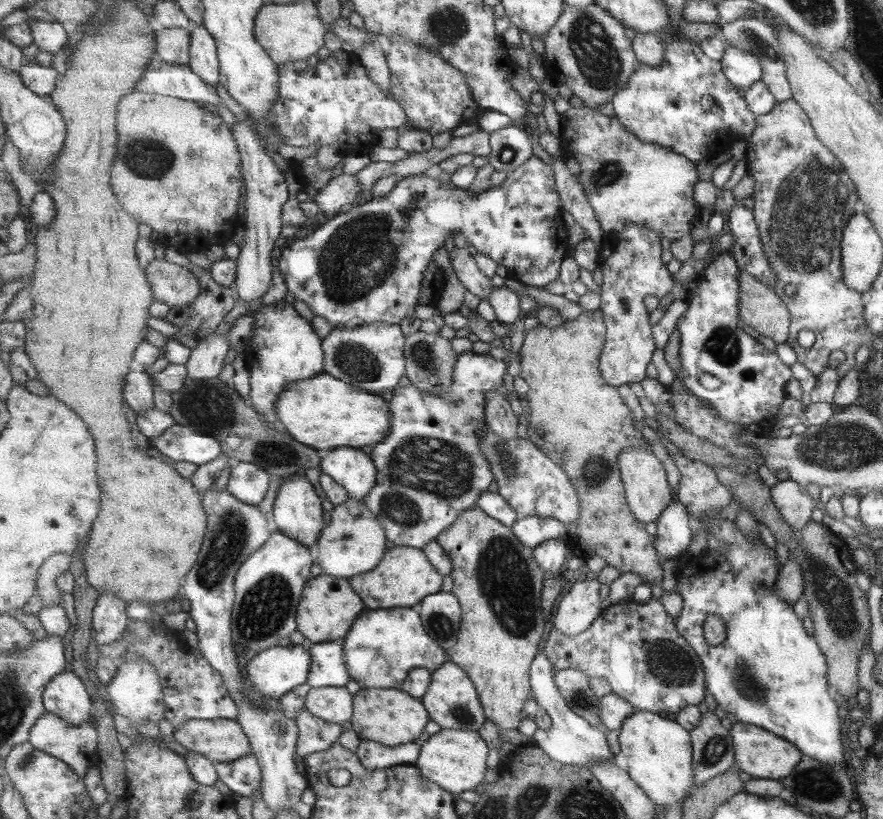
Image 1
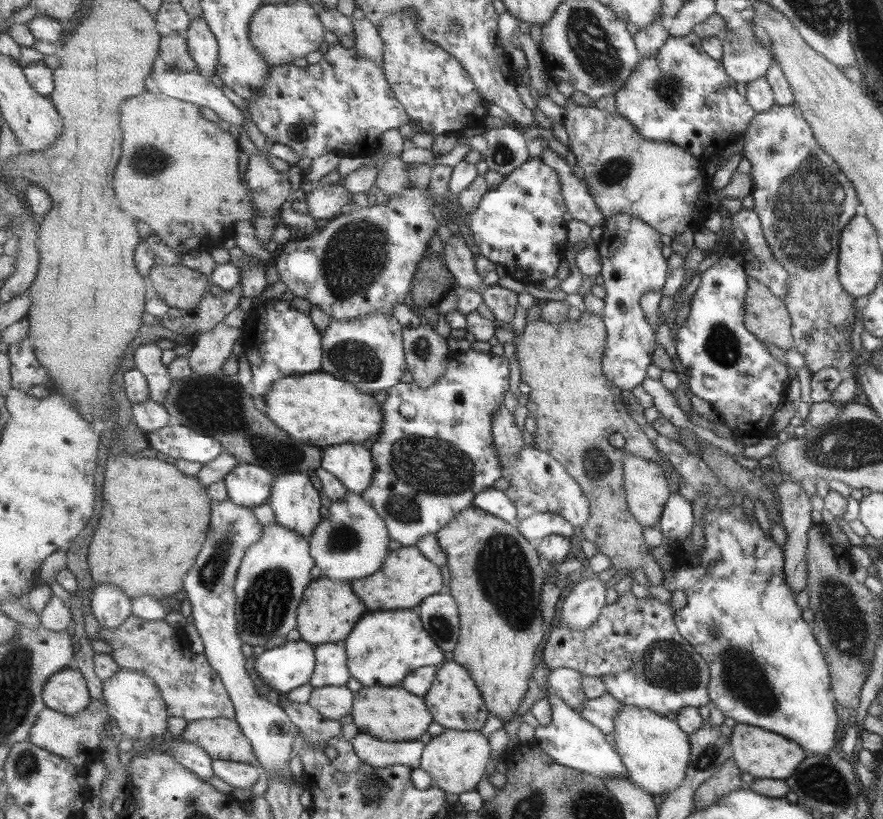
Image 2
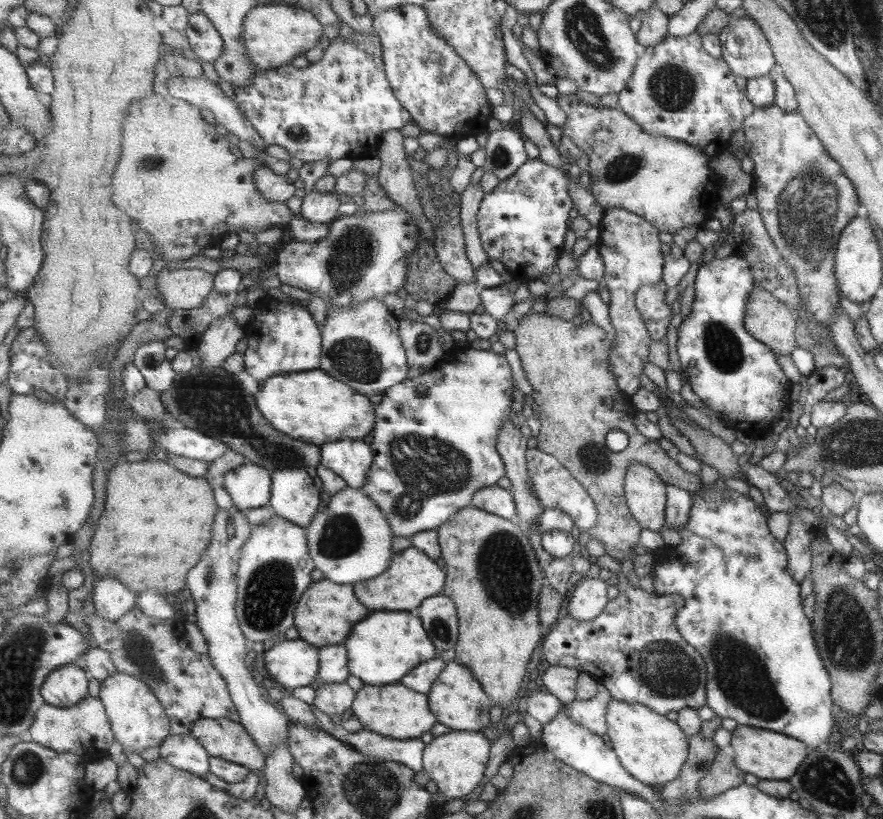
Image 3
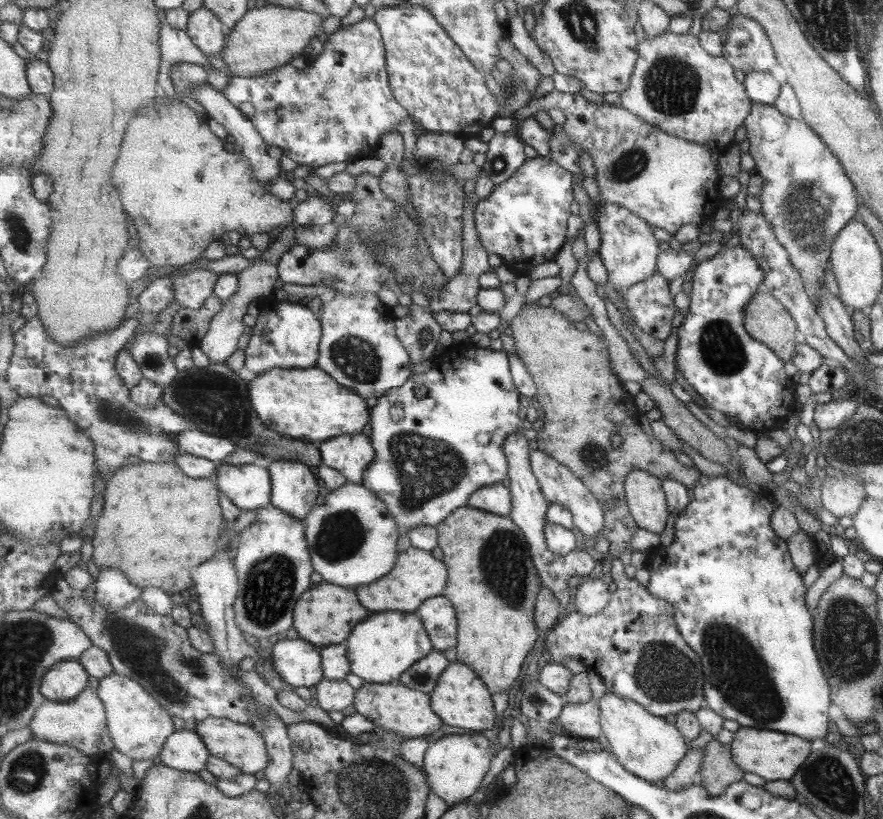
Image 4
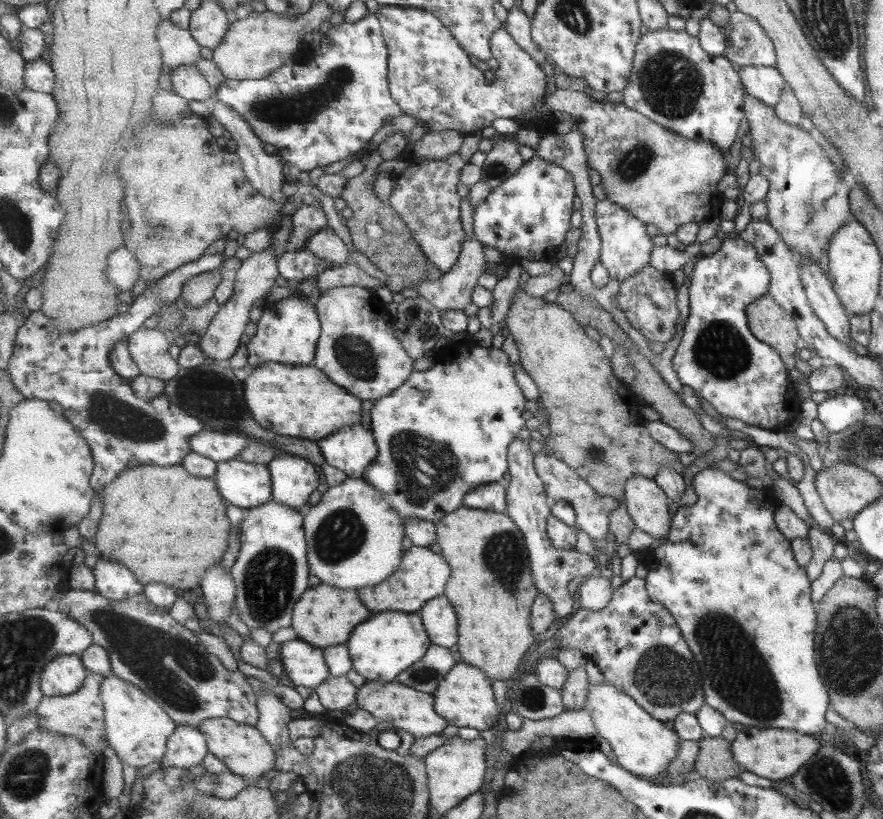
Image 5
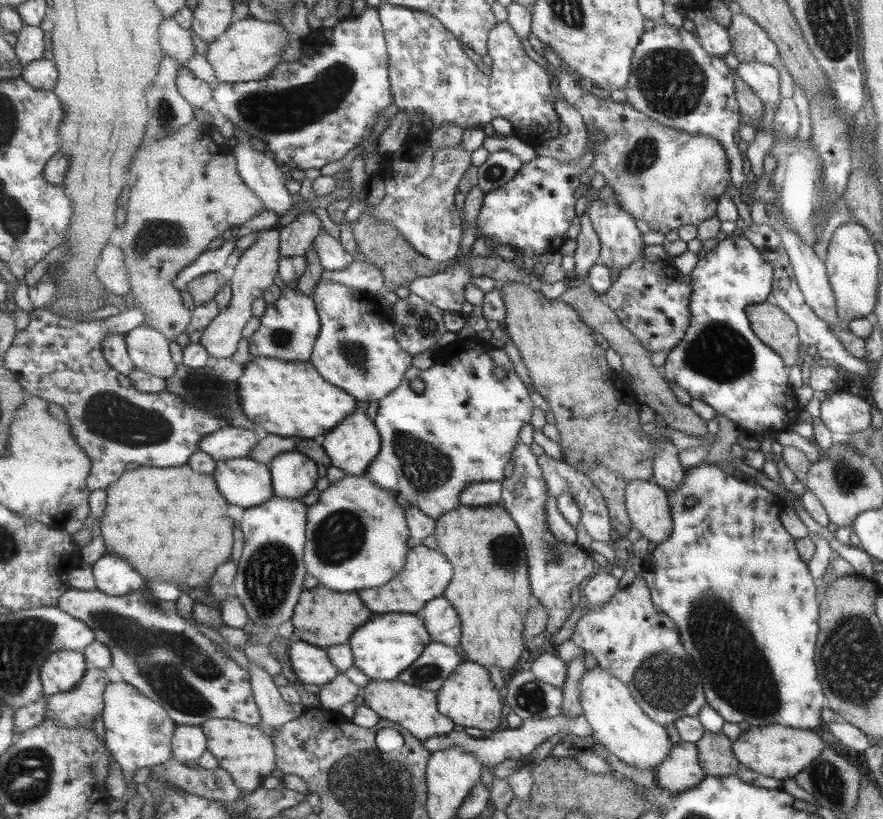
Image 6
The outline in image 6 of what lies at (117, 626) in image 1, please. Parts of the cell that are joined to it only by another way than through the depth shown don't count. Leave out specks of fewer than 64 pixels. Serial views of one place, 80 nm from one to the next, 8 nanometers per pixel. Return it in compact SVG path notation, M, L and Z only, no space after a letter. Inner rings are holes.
M106 554L93 565L98 589L109 596L128 596L146 586L146 578L117 555Z

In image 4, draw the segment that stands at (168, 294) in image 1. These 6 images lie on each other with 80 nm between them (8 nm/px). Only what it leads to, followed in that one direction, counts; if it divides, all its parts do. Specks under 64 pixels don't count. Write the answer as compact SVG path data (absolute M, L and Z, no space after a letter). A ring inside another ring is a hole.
M193 269L172 280L174 300L179 308L201 309L205 301L214 295L219 275L206 269Z

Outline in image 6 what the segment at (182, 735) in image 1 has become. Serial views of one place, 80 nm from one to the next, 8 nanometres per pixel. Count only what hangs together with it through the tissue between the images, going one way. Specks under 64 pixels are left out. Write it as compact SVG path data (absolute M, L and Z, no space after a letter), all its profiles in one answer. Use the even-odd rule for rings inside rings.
M209 719L202 727L208 740L208 750L220 760L220 767L231 773L241 788L241 798L262 788L263 780L278 768L276 744L272 736L267 736L256 725L243 724L233 719Z

